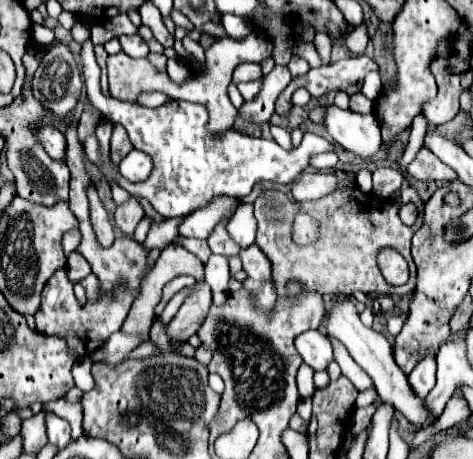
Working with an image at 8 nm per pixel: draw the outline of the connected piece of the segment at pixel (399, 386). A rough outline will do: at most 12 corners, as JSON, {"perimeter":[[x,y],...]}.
{"perimeter":[[350,299],[328,303],[328,335],[346,345],[384,403],[430,427],[386,337]]}

